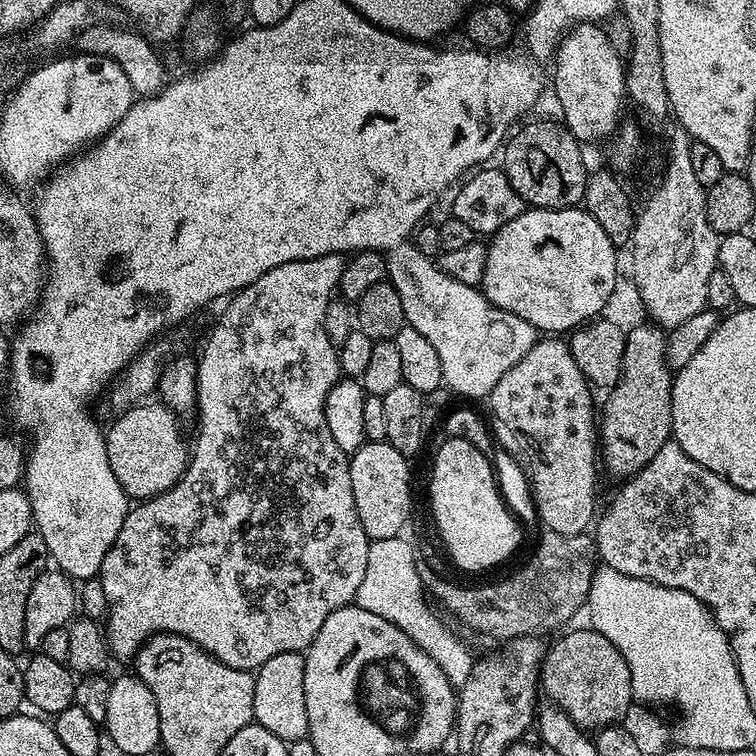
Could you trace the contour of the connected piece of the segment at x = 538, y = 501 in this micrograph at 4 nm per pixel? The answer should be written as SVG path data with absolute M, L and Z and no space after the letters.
M540 338L517 364L510 366L510 370L498 378L498 384L490 393L495 439L525 472L539 523L544 523L543 527L549 532L579 536L589 531L597 515L598 412L592 409L591 391L593 389L582 370L578 370L578 362L574 362L569 341L564 338Z

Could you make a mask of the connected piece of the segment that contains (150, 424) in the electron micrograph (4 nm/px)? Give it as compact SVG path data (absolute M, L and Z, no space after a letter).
M160 402L146 403L121 411L124 413L112 425L107 425L104 438L110 470L114 470L114 478L118 478L124 493L136 502L169 492L188 469L190 459L190 444L180 433L177 413Z

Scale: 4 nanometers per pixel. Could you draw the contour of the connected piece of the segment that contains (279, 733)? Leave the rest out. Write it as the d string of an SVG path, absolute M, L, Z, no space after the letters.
M304 652L274 654L270 662L255 669L254 720L279 740L291 742L303 740L308 735L306 718L306 666Z

